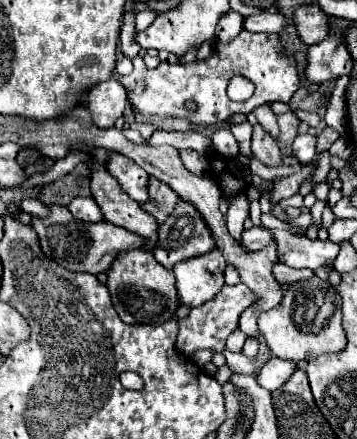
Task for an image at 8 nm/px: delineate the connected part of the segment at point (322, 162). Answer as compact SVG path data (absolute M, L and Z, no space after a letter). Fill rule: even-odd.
M329 151L320 153L318 157L319 157L319 163L312 177L312 182L314 183L314 185L317 185L322 181L324 181L324 179L327 177L331 169L330 164L331 156L329 154Z

